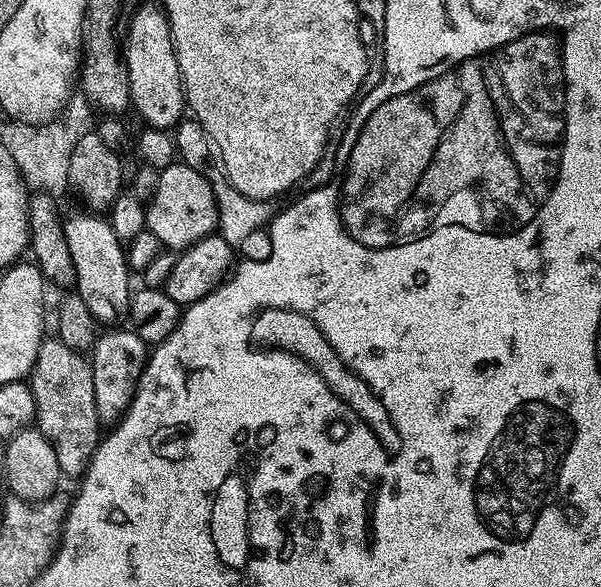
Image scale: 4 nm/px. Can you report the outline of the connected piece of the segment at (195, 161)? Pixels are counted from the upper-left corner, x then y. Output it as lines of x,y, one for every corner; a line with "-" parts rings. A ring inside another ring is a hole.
195,117
181,119
174,128
174,138
179,162
190,165
190,169
202,173
206,177
208,184
212,186
219,215
218,234
232,248
240,249
240,246
255,231
261,230
260,232
263,232
271,224
272,217
278,210
277,204
270,199
251,199
246,197
246,193
238,193
238,189
234,189
234,185
229,181
228,176
225,175
223,166
216,161
208,163
208,154
213,154
214,151
212,139
206,133
206,129
202,129
202,125

